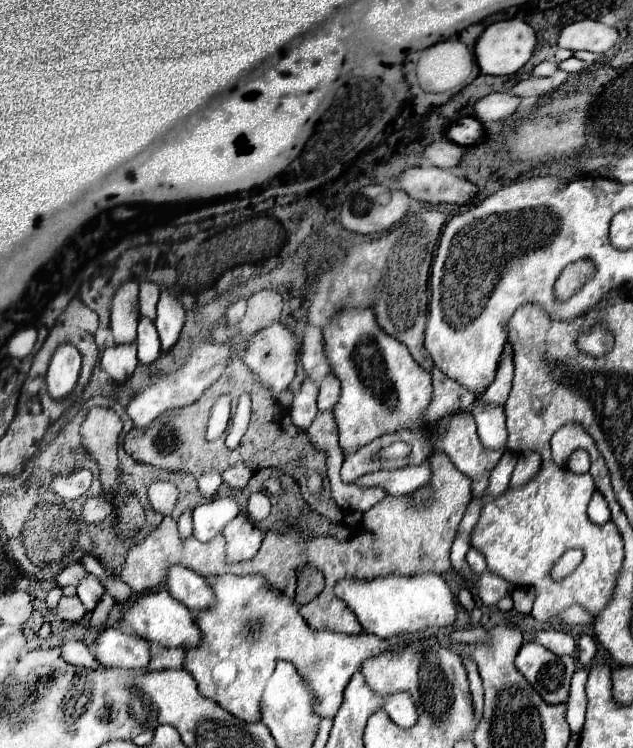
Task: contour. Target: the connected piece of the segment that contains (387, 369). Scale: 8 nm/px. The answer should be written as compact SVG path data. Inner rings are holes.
M348 308L346 312L340 312L332 318L332 324L324 328L324 350L326 358L332 366L332 372L342 382L342 396L340 402L334 408L334 416L340 428L340 446L344 448L344 458L354 454L364 444L398 430L416 430L420 432L424 428L424 412L432 400L432 380L430 372L426 372L422 366L414 362L408 348L388 336L378 324L370 310L356 310Z

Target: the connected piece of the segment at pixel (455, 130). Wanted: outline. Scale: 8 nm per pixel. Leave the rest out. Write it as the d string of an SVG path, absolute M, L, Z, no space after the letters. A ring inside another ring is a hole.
M474 116L462 118L458 124L454 124L448 130L448 138L454 140L456 144L462 144L462 146L474 146L474 144L482 142L484 136L486 136L484 124L480 120L474 120Z

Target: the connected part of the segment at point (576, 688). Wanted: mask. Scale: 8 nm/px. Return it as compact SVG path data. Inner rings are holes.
M580 668L570 684L570 696L566 700L566 722L572 724L572 732L578 732L584 724L584 712L586 712L586 678L588 670Z

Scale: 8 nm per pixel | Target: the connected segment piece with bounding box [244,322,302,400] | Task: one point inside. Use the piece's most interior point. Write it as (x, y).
(276, 371)

